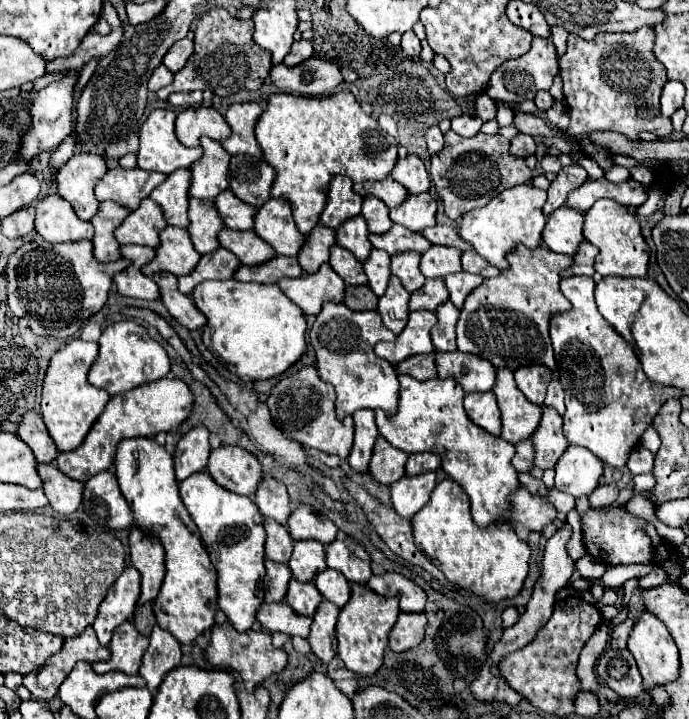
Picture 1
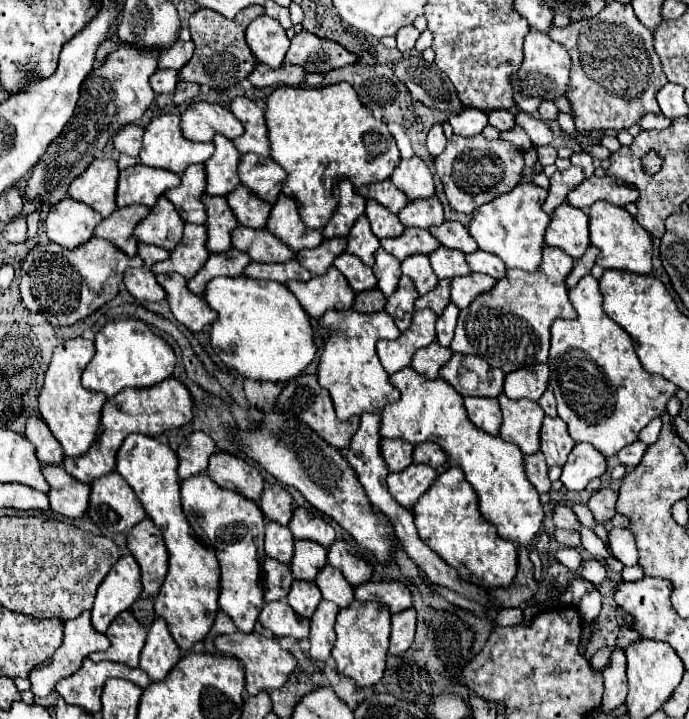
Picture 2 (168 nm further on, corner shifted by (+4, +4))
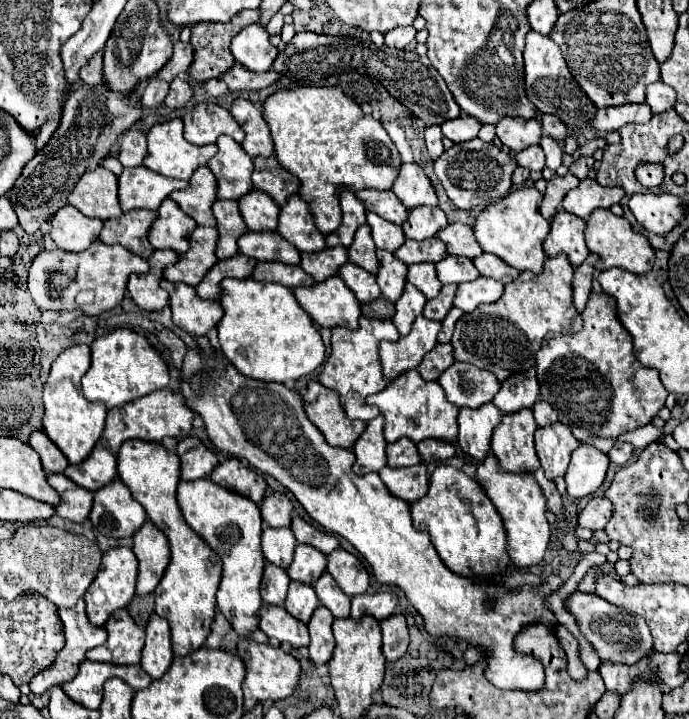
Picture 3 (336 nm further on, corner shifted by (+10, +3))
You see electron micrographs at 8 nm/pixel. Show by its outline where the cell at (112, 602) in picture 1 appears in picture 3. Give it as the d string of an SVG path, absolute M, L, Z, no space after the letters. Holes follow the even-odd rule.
M119 547L119 549L107 551L103 555L103 559L101 559L101 567L97 571L97 577L95 577L93 585L85 593L89 621L95 623L97 627L103 627L105 621L107 621L107 617L115 609L127 607L129 601L135 595L135 579L137 579L137 557L133 555L133 551L129 547Z

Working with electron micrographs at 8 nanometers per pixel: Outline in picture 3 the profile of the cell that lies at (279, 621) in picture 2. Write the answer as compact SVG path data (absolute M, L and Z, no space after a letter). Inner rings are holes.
M263 605L259 611L259 629L277 643L291 643L293 647L305 647L309 643L307 625L295 619L279 605Z

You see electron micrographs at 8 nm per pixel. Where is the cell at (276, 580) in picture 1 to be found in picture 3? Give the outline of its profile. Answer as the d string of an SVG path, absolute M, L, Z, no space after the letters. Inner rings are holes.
M265 563L263 573L263 587L261 587L261 599L269 605L283 605L287 597L287 587L291 579L283 567L277 567L273 563Z

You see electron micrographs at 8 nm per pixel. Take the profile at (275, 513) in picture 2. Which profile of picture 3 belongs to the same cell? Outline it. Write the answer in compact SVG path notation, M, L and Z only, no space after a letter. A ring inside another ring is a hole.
M267 493L261 503L261 517L269 527L289 527L293 503L285 493Z

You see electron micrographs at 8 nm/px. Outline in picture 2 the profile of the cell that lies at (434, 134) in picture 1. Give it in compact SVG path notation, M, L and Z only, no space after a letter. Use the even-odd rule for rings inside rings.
M435 124L427 134L427 148L429 148L431 156L439 156L445 150L445 142L447 142L447 138L443 136L441 124Z

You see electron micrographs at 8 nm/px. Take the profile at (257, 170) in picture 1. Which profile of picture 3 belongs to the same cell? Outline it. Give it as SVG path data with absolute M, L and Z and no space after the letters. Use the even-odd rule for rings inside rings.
M255 157L253 159L253 187L259 191L265 191L269 197L273 197L273 201L281 207L289 195L297 193L297 179L285 171L275 157Z

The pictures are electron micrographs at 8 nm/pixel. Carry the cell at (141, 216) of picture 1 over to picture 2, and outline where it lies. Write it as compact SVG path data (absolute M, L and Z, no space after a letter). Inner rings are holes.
M163 196L159 198L157 206L151 208L149 216L139 222L139 230L135 230L135 236L145 244L173 250L183 238L183 226L185 220L179 216L175 206Z

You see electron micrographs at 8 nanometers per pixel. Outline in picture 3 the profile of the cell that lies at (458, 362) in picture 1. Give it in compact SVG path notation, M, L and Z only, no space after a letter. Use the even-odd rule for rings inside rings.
M455 361L441 373L439 385L453 405L475 409L489 403L499 391L501 383L495 379L493 373L485 369L473 367L471 363Z

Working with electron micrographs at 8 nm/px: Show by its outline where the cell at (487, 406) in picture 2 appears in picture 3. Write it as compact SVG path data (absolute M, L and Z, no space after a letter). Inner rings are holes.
M493 403L477 407L477 411L459 409L459 447L463 453L483 461L491 451L491 433L501 421L501 413Z

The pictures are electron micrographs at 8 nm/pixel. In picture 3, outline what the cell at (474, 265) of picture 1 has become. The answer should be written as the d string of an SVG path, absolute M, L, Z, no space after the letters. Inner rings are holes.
M483 253L479 257L473 259L473 265L477 267L477 271L483 275L483 277L491 277L491 279L497 279L501 281L503 285L505 283L511 283L513 279L519 277L519 271L509 267L505 261L501 261L497 255L491 255L491 253Z

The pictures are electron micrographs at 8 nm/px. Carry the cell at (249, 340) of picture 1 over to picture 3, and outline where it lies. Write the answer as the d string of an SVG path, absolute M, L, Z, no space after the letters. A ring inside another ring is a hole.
M223 279L219 303L223 307L223 317L217 323L219 345L241 375L283 383L309 375L323 363L325 345L321 335L289 287L255 279Z

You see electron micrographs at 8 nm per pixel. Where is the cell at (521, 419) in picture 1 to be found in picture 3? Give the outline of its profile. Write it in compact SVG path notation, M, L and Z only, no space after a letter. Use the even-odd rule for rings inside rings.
M517 411L517 415L503 415L493 431L491 451L505 471L535 471L539 467L533 433L537 423L533 411Z

